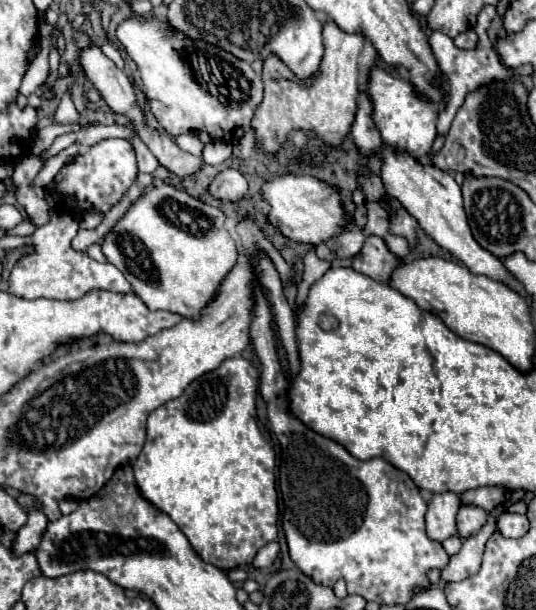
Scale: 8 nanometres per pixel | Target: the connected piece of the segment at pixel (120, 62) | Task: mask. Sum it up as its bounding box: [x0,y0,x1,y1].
[101,44,125,69]

